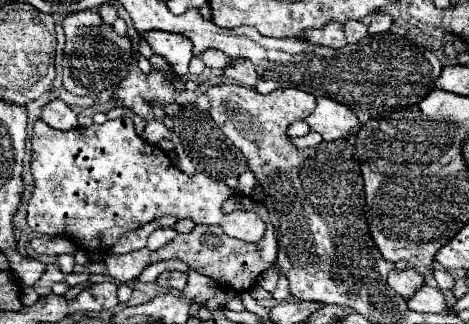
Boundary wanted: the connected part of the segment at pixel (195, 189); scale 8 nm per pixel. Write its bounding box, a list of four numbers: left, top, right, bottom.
[27,118,265,254]

